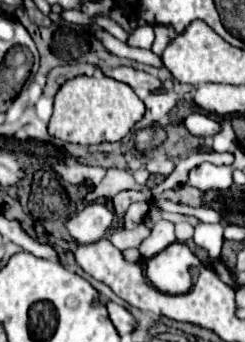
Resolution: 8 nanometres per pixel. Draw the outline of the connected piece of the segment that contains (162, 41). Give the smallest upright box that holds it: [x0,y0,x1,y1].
[152,24,174,56]

